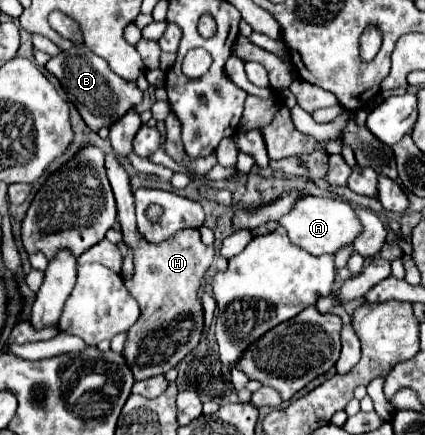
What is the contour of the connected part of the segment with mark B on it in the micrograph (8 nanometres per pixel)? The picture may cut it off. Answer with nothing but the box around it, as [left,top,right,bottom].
[46,45,142,131]

